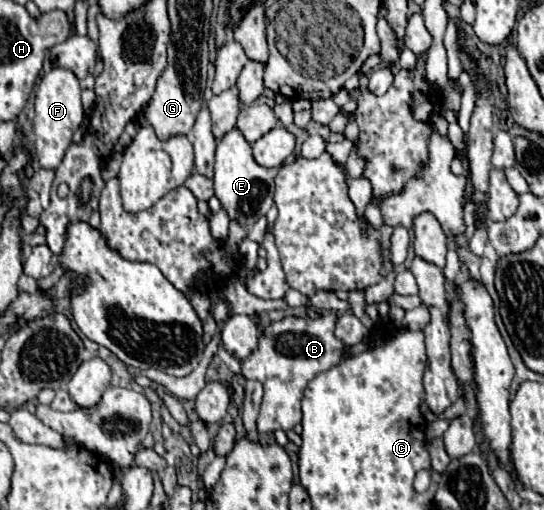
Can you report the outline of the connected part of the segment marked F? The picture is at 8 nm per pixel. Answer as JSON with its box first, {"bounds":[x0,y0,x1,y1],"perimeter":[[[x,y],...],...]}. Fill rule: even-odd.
{"bounds":[33,67,83,169],"perimeter":[[[53,67],[49,73],[43,75],[37,89],[37,97],[35,97],[35,117],[33,117],[33,127],[35,127],[35,137],[37,137],[35,155],[41,167],[57,169],[81,121],[83,121],[83,105],[81,105],[79,79],[73,75],[71,69]]]}

